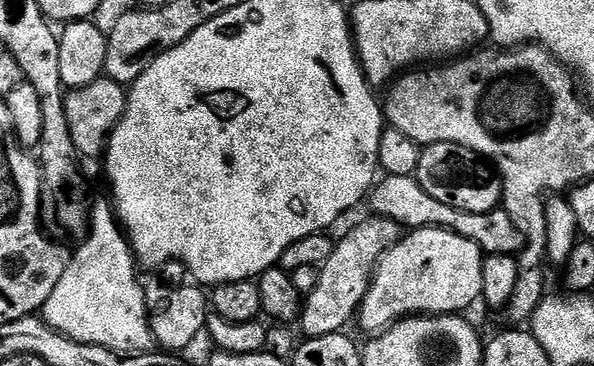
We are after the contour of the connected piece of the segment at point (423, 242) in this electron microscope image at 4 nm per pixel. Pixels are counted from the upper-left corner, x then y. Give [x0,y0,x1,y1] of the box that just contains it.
[358,228,484,334]

